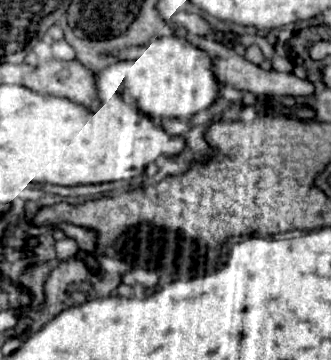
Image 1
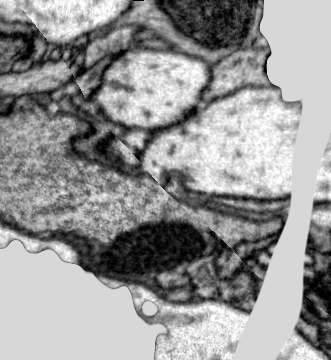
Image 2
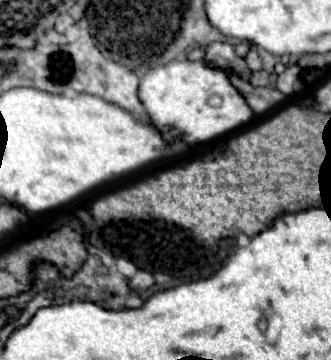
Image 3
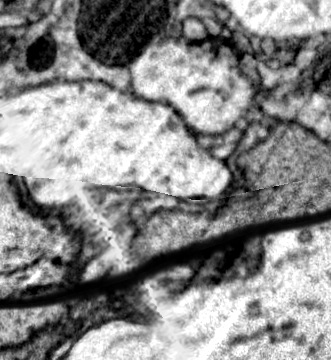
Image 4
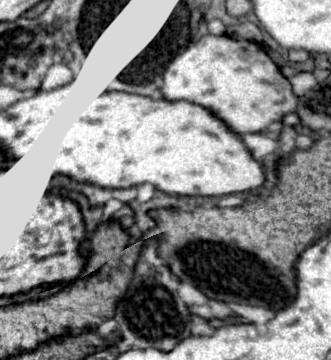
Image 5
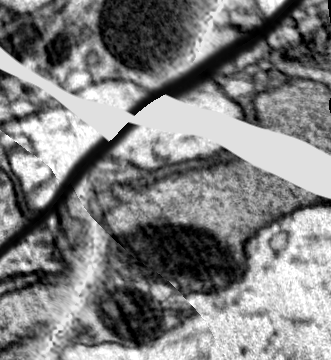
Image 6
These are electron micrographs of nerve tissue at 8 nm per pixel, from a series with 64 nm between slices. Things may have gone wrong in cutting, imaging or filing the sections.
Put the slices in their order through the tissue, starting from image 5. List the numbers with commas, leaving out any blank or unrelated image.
5, 6, 4, 3, 2, 1

